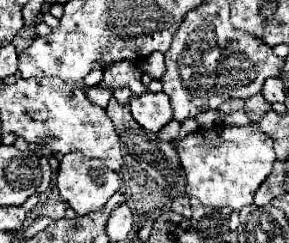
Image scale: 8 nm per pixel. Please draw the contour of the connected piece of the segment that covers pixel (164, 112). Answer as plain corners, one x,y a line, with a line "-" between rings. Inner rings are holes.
144,92
140,96
134,96
130,100
130,112
134,120
152,134
156,134
162,126
166,126
172,120
170,98
164,92

